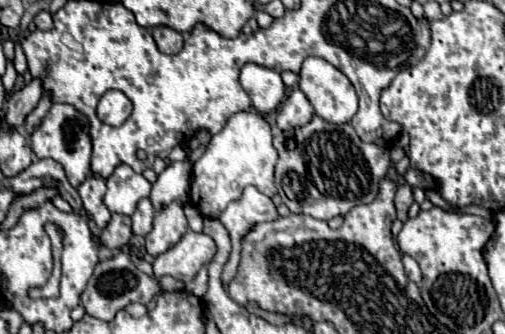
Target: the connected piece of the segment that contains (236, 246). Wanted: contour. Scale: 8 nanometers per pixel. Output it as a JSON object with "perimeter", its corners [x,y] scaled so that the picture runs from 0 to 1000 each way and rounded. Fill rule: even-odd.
{"perimeter":[[[503,557],[483,563],[479,587],[471,599],[455,605],[451,623],[436,641],[432,659],[444,671],[444,683],[455,701],[455,719],[459,719],[455,772],[451,772],[451,784],[444,790],[444,808],[440,808],[440,850],[444,856],[451,856],[459,844],[459,832],[467,826],[471,760],[475,760],[475,713],[503,671],[535,665],[543,653],[550,653],[543,605]]]}

